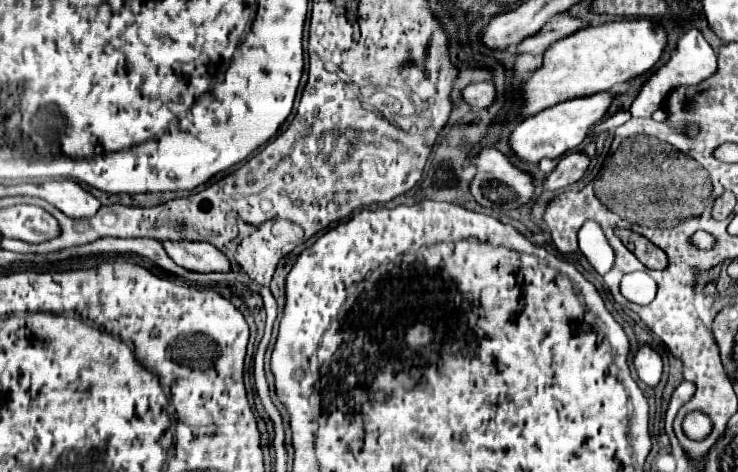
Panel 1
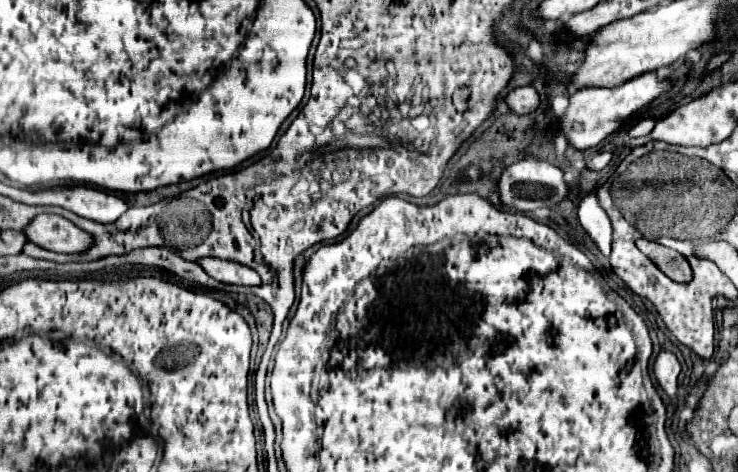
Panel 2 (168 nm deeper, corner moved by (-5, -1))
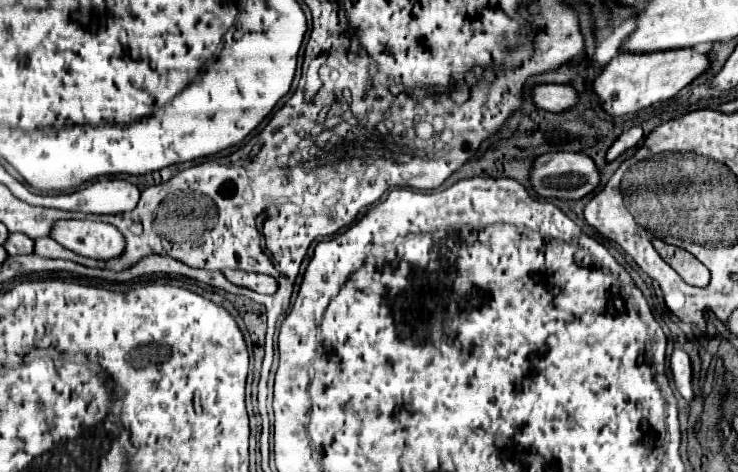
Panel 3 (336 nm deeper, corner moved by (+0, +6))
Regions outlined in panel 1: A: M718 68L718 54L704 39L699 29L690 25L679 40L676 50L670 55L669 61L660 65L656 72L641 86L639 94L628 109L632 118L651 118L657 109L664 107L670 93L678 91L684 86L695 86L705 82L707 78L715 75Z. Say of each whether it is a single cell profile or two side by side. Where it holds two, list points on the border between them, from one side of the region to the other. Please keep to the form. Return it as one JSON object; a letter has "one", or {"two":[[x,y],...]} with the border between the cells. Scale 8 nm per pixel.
{"A":"one"}

